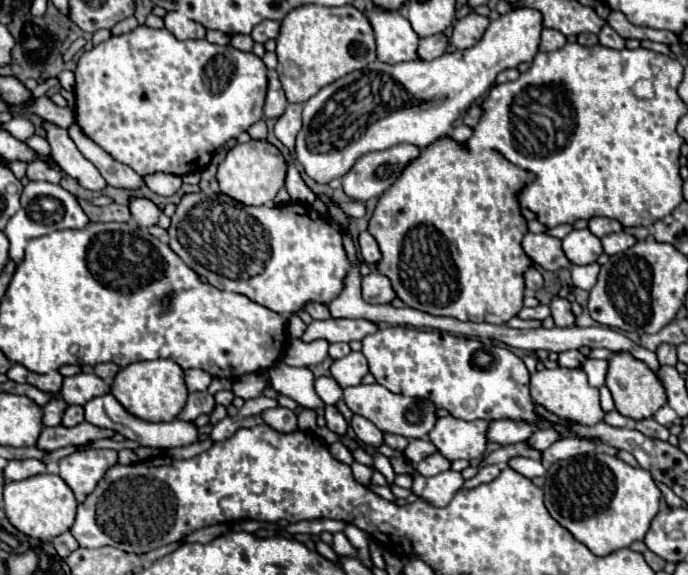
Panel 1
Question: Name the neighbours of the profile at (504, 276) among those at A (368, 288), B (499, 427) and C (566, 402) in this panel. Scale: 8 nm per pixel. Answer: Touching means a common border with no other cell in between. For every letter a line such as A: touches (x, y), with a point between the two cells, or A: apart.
A: touches (389, 280)
B: apart
C: apart

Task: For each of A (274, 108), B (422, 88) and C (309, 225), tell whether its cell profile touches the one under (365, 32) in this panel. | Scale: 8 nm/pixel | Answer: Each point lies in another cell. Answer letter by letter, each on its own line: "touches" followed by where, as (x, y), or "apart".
A: touches (282, 86)
B: touches (338, 79)
C: apart

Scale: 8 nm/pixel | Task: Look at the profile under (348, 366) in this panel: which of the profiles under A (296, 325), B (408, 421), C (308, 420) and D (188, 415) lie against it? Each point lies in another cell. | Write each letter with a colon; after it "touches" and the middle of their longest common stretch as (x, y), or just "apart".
A: apart
B: touches (352, 385)
C: apart
D: apart

